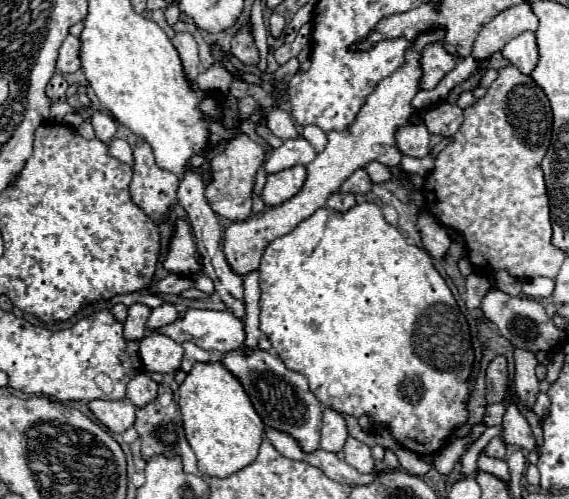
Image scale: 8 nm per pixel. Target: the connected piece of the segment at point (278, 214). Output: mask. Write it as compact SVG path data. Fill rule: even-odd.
M430 31L430 33L422 33L418 35L418 39L414 41L414 45L408 49L406 53L406 63L388 79L382 79L376 87L376 91L366 99L364 107L360 109L356 121L342 133L328 133L328 145L322 153L318 153L318 157L306 165L308 177L300 189L300 193L296 193L292 199L284 201L278 207L270 207L268 211L262 211L260 215L252 215L246 221L236 221L232 223L226 231L224 231L224 257L230 265L230 269L244 277L250 271L256 271L260 267L260 257L266 249L268 243L272 243L276 237L288 235L300 221L308 219L316 209L326 205L328 195L332 195L334 191L340 189L340 185L356 171L366 167L372 161L378 161L386 167L396 167L406 179L410 177L410 173L400 169L400 161L402 161L402 151L396 145L396 131L400 127L404 127L410 117L414 115L414 107L412 97L418 93L418 81L420 81L420 51L426 43L432 41L440 41L444 37L444 31Z

